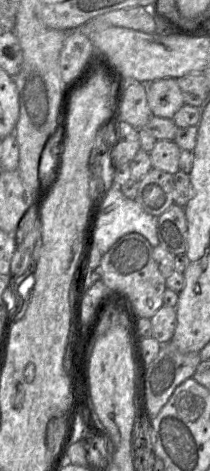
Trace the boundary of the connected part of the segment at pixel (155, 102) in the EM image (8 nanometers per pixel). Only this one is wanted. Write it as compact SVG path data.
M164 78L147 86L147 101L154 116L172 119L185 104L177 79Z

